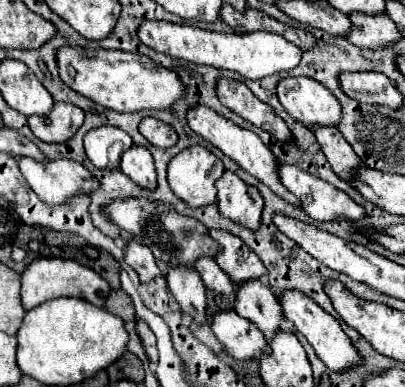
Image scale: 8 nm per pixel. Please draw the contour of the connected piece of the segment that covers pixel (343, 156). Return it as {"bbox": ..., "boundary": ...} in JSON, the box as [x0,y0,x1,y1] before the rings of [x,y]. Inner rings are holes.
{"bbox":[311,125,361,179],"boundary":[[[313,125],[311,127],[317,143],[321,145],[329,165],[333,171],[345,179],[345,169],[353,169],[353,165],[361,165],[361,159],[353,153],[353,149],[347,145],[345,137],[337,127],[325,127],[325,125]]]}

